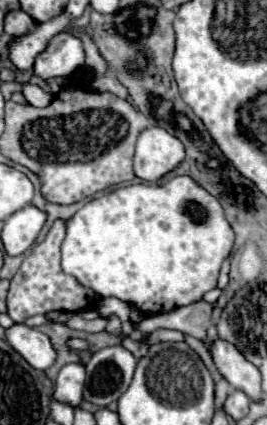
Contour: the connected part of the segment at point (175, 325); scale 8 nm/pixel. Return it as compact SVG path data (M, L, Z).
M195 301L191 305L177 307L169 313L149 315L149 317L141 319L139 323L133 323L133 329L139 329L141 333L151 333L157 329L177 329L177 331L183 331L183 333L199 339L211 351L211 341L207 339L207 329L213 323L211 311L213 311L211 303Z

